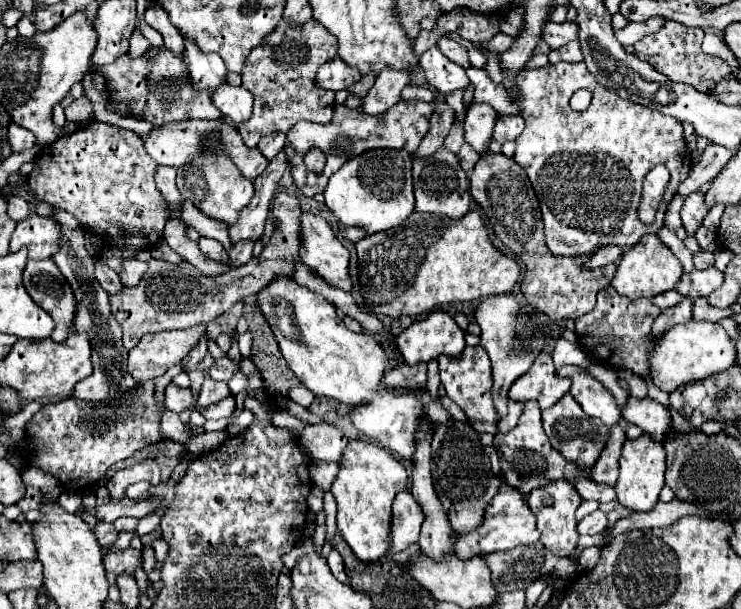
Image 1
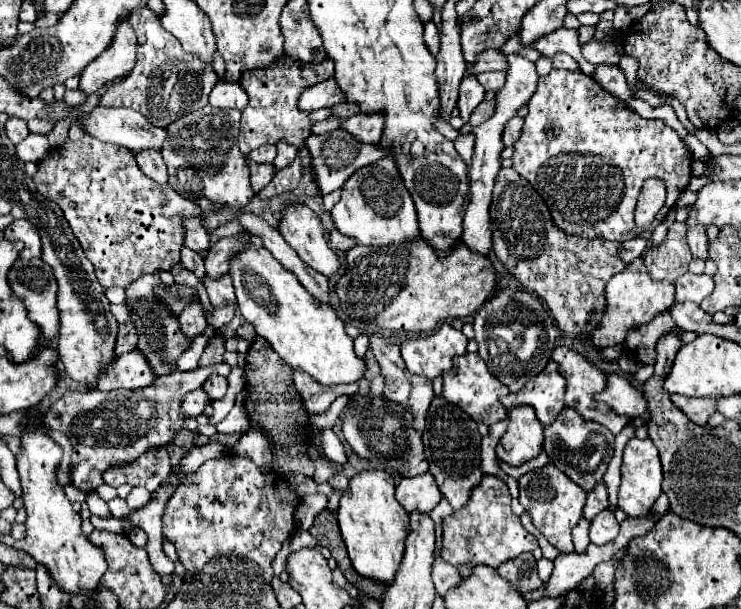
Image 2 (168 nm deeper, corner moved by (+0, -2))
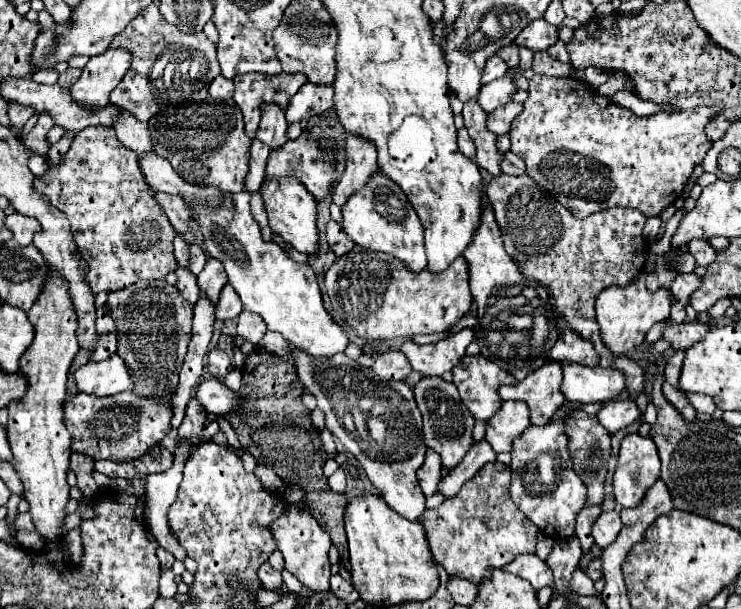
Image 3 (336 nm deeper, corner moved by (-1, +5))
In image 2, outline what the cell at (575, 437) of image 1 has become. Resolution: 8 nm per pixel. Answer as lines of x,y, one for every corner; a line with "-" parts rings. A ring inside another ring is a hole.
562,409
556,421
544,427
544,449
558,469
562,469
574,483
590,493
590,489
594,489
608,469
614,453
614,435
596,421
588,421
580,413
574,413
574,409

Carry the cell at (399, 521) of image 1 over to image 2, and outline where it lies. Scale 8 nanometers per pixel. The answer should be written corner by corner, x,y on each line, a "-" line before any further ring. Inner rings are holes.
426,471
416,477
406,477
396,487
396,499
404,505
404,509
410,511
432,511
442,495
438,493
438,485
434,477

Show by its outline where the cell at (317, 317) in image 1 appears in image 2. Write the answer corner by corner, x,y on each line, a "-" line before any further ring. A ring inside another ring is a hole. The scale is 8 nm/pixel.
248,245
230,259
230,277
238,293
238,307
248,323
252,323
260,337
292,367
310,373
322,385
356,383
364,377
366,363
354,353
352,339
344,331
328,303
312,297
290,273
284,269
268,249

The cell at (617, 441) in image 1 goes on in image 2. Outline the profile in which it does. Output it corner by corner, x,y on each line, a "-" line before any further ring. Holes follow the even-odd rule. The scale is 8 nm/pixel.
598,483
596,489
592,493
588,493
588,499
586,499
586,505
584,505
584,517
588,521
592,521
596,517
596,513
608,509
608,491
604,487
604,483

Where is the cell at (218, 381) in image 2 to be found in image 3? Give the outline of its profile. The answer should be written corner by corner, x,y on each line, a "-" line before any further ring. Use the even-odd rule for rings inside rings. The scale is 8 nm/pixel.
213,348
213,350
209,352
209,356
207,356
207,370
211,372
213,378
223,380
223,378
229,374
229,370
231,370
231,360
229,360
229,356
227,356
223,350

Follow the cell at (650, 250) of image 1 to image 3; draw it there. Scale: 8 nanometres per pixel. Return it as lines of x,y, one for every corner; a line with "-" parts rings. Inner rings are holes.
641,272
637,280
629,282
627,286
609,286
597,296
597,324
601,330
601,340
603,344
615,354
615,356
625,356
631,348
641,346
647,330
663,322
669,316
671,308
671,292
665,288
651,292
645,286
645,274

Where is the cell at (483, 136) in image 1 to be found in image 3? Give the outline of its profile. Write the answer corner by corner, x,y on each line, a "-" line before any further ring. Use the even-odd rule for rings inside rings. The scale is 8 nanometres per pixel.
497,78
495,82
489,82
485,86
481,86
479,92
479,104
481,108
489,114
501,106
505,106
507,102
511,102
511,96
517,92
515,84
511,78

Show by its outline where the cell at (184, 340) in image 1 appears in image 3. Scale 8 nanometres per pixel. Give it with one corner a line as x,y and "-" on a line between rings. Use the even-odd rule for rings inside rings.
113,354
101,362
89,362
75,372
75,382
79,392
95,396
113,396
135,386
129,366
119,354

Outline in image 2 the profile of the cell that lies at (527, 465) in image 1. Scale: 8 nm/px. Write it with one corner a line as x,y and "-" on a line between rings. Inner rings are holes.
520,405
508,411
508,427
498,441
496,455
508,465
522,465
538,457
542,441
542,425
534,409
530,409
530,405

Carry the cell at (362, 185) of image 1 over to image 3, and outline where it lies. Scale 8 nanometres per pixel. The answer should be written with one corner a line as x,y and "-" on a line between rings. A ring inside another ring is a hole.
377,170
361,190
357,190
347,198
347,202
341,206
341,214
343,214
343,230
355,244
401,258
407,264
407,268
415,272
427,266
427,256
423,246
423,226
419,222
419,216
415,214
403,190
381,170

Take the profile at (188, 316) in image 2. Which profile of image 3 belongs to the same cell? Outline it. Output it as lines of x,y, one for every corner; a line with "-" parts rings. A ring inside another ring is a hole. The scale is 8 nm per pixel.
177,268
175,274
177,274
177,278
179,278
175,286
179,288
181,296
183,296
189,304
195,304
197,298
199,298
199,286
197,286
195,274
193,274
189,268

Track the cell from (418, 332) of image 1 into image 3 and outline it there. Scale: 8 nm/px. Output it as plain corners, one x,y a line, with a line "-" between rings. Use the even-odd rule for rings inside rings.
463,328
437,344
415,344
413,340
407,340
401,346
401,352
407,356
413,370
421,372
423,376
441,376
459,364
459,358
465,354
465,348
471,342
473,330

